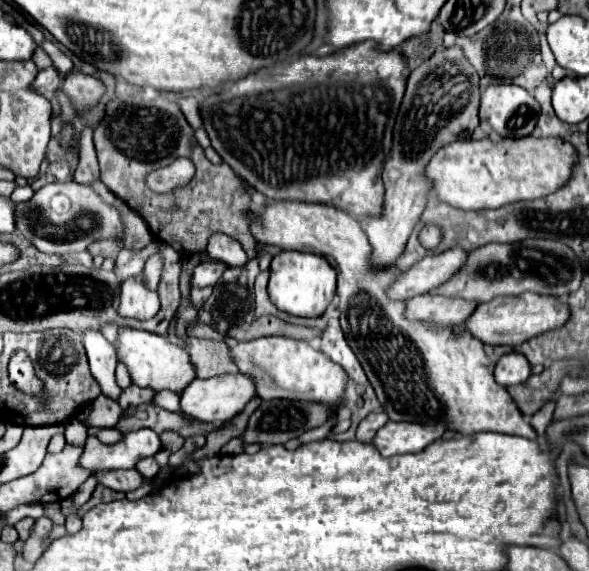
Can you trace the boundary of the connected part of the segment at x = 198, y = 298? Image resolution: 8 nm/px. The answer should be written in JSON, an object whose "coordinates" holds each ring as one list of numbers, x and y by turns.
{"coordinates":[[206,286,206,288,200,288,200,290,192,290,192,294,190,294,190,298,192,298,192,302,194,302,194,306,196,308,200,308,206,300,208,300,208,296,212,294,212,286]]}

